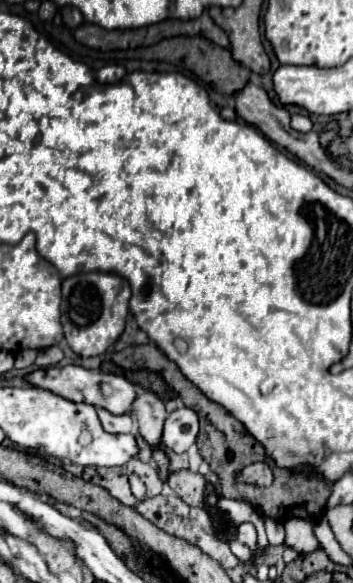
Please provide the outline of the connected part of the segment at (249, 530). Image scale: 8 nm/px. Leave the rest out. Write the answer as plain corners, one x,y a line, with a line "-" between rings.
240,524
240,526
236,528
236,540
250,548
250,552
252,552
250,564
256,566
256,560
258,560
258,556
264,552
264,548
258,546
258,538
256,538
256,530
254,530
254,526
252,526
252,524

